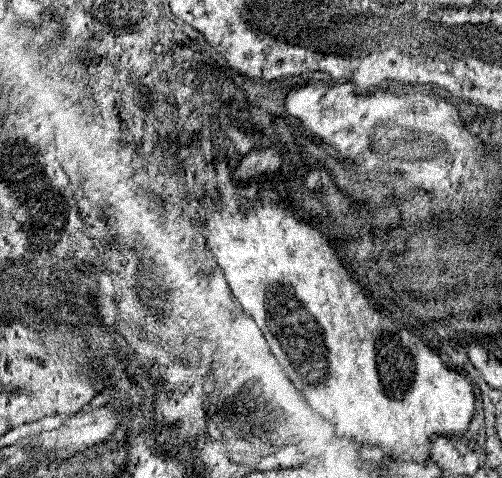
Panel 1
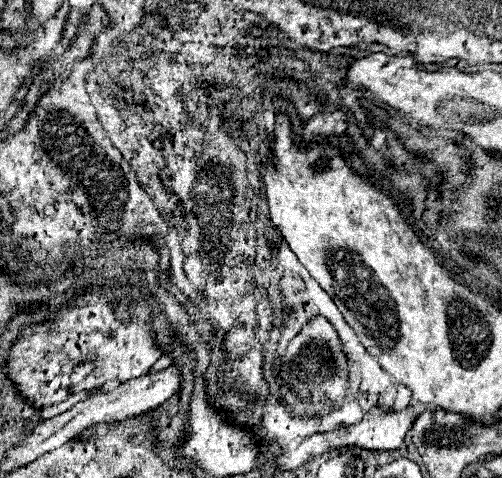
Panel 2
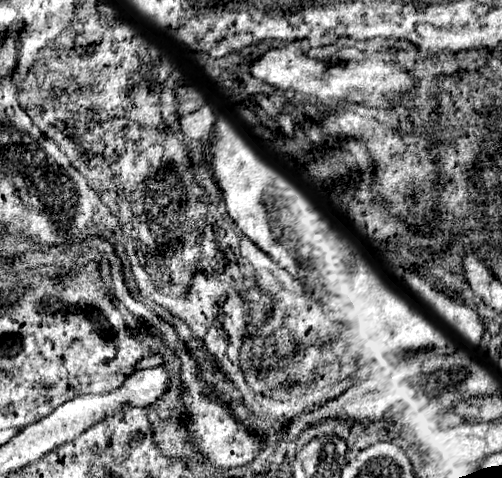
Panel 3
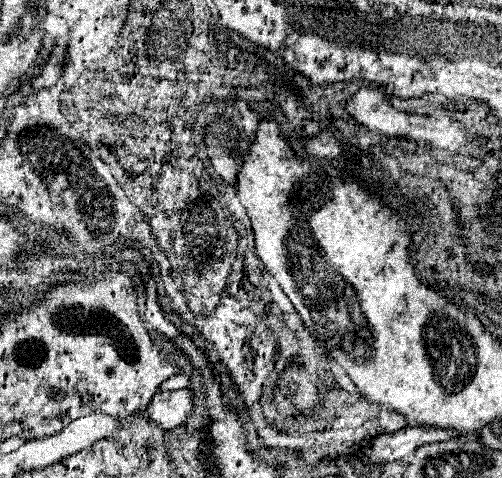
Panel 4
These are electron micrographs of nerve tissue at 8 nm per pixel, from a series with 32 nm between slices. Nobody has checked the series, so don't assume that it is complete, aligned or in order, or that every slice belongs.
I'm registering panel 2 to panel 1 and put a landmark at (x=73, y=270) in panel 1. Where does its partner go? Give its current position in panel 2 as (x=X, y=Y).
(x=143, y=246)

